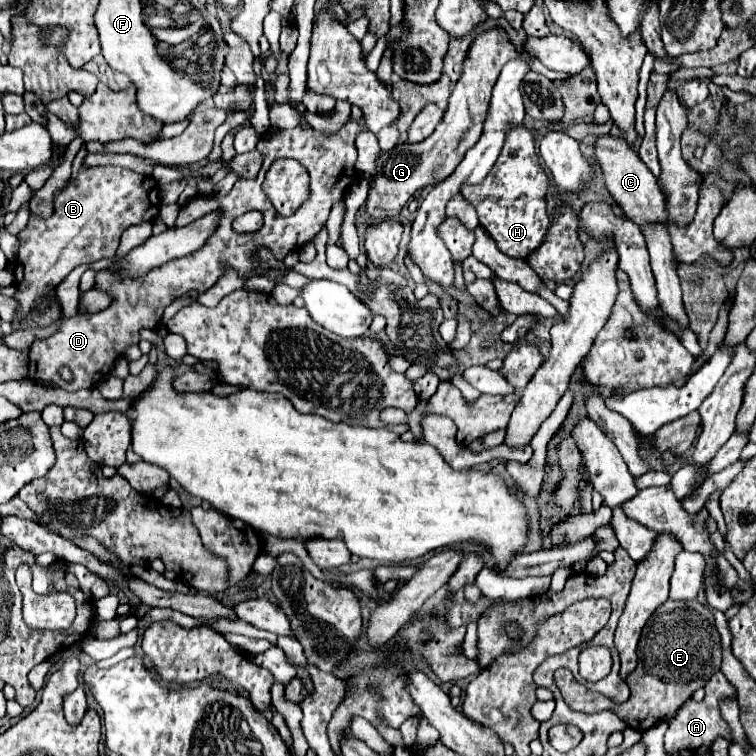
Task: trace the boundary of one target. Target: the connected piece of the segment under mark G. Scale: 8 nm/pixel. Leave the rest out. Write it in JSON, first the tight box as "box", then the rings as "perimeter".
{"box":[367,29,515,219],"perimeter":[[[489,29],[477,35],[465,59],[461,79],[449,97],[449,107],[437,129],[421,143],[397,145],[389,153],[381,153],[381,157],[377,159],[377,175],[367,197],[367,213],[371,219],[389,219],[393,215],[399,215],[401,207],[417,189],[433,185],[437,179],[445,179],[445,175],[451,175],[467,149],[471,149],[479,141],[483,123],[487,119],[491,87],[495,85],[503,63],[507,63],[511,55],[515,55],[515,47],[509,43],[503,29]]]}

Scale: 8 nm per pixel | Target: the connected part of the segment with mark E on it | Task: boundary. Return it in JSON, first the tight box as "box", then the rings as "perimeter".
{"box":[555,599,721,731],"perimeter":[[[667,599],[663,605],[657,607],[657,611],[649,617],[639,649],[637,649],[637,669],[627,675],[627,685],[631,689],[631,695],[625,703],[613,703],[609,697],[589,691],[585,685],[577,683],[571,671],[559,669],[555,673],[557,687],[565,699],[565,703],[581,713],[599,713],[611,709],[615,715],[619,715],[621,721],[627,723],[627,727],[637,731],[647,731],[649,727],[663,721],[665,715],[679,709],[683,701],[687,701],[695,689],[705,687],[703,675],[711,675],[719,671],[721,663],[721,637],[715,627],[713,613],[701,605],[697,599],[693,601],[673,601]]]}

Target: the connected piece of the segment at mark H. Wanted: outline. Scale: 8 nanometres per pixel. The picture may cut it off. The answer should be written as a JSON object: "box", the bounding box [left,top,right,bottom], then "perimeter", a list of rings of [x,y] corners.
{"box":[461,125,549,259],"perimeter":[[[521,125],[511,127],[511,131],[507,133],[499,159],[491,167],[489,175],[475,185],[463,183],[461,193],[475,205],[479,225],[491,235],[499,251],[515,259],[527,259],[529,253],[533,253],[543,243],[549,227],[547,187],[549,177],[535,151],[533,135]]]}

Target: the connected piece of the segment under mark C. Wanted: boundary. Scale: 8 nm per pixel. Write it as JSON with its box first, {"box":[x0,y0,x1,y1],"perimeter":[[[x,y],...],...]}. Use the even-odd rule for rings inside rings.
{"box":[595,135,667,227],"perimeter":[[[603,135],[599,137],[595,149],[595,157],[597,163],[601,167],[605,185],[609,189],[609,193],[615,197],[615,201],[619,203],[619,207],[623,209],[625,217],[629,221],[633,221],[637,227],[645,227],[645,225],[667,225],[667,207],[665,207],[665,197],[657,187],[655,175],[647,169],[647,165],[639,159],[639,155],[635,151],[631,151],[631,147],[627,147],[627,143],[623,143],[623,139],[615,139],[611,135]]]}

